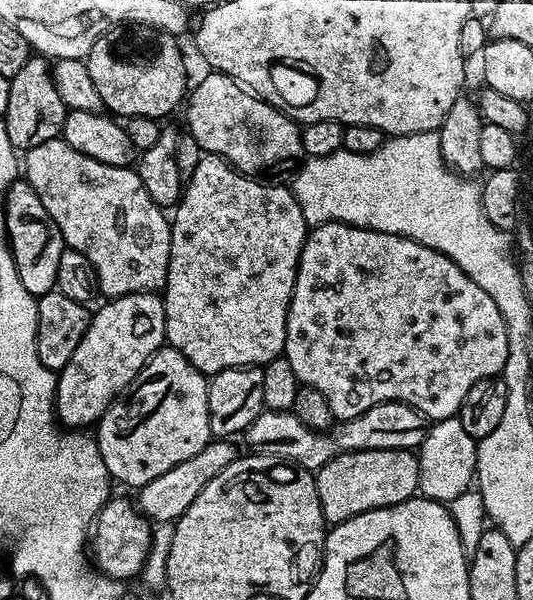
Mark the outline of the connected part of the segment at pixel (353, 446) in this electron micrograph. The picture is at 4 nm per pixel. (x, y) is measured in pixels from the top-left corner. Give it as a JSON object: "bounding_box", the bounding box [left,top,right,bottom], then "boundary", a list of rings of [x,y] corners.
{"bounding_box":[244,402,428,472],"boundary":[[[381,402],[368,412],[360,412],[360,416],[352,416],[335,421],[334,425],[326,430],[313,430],[301,422],[293,412],[288,410],[263,409],[262,415],[252,420],[250,427],[244,431],[246,438],[246,450],[256,454],[271,454],[277,458],[294,463],[295,466],[303,466],[305,470],[316,472],[328,460],[340,456],[344,452],[360,452],[372,448],[392,448],[393,450],[417,451],[422,441],[425,440],[428,429],[428,420],[416,408],[412,408],[403,402]]]}

